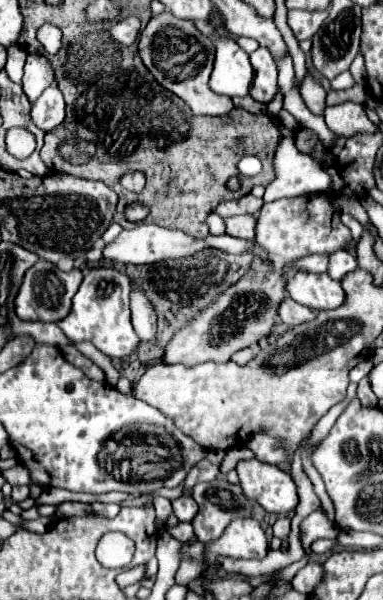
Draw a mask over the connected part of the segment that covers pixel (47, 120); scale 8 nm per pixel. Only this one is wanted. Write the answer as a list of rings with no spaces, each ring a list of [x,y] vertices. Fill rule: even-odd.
[[[53,85],[51,89],[47,89],[35,103],[31,109],[31,117],[33,123],[41,129],[41,131],[53,131],[55,127],[59,127],[65,119],[65,101],[61,91],[57,89],[57,85]]]

